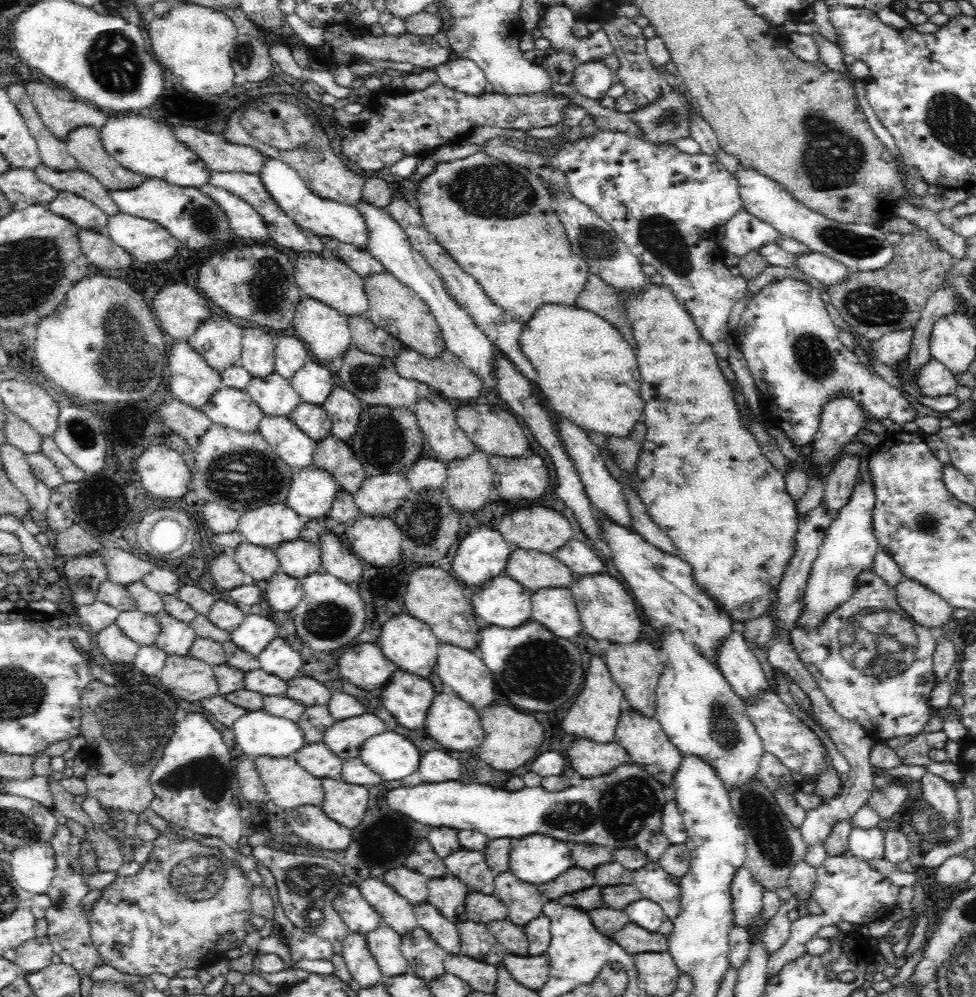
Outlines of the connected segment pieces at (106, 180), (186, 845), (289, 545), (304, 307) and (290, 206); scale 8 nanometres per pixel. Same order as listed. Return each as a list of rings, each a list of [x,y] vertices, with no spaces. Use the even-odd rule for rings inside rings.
[[[80,126],[69,132],[65,140],[68,155],[76,159],[79,169],[97,178],[106,190],[140,186],[147,178],[122,167],[104,148],[100,129]]]
[[[168,832],[160,835],[156,840],[153,840],[153,849],[147,858],[145,864],[142,864],[141,870],[132,876],[119,876],[116,880],[104,888],[100,898],[89,906],[88,924],[90,926],[90,934],[97,951],[104,960],[105,965],[118,969],[121,973],[136,975],[141,979],[147,978],[152,974],[163,974],[168,977],[168,980],[177,976],[178,972],[186,969],[207,969],[212,963],[222,960],[225,957],[225,952],[234,950],[236,942],[242,942],[246,939],[246,920],[250,920],[255,914],[253,913],[250,892],[252,892],[252,884],[244,874],[240,865],[234,859],[228,859],[222,850],[216,846],[205,846],[196,840],[187,838],[186,836],[178,835],[177,833]],[[114,944],[121,944],[120,951],[114,951]]]
[[[294,540],[280,542],[275,548],[279,570],[300,580],[313,573],[322,572],[321,552],[318,542]]]
[[[300,296],[300,302],[296,305],[296,315],[292,318],[290,332],[306,343],[307,349],[314,354],[318,362],[330,366],[334,358],[342,356],[352,345],[347,317],[340,315],[327,304],[307,296]]]
[[[267,158],[264,168],[258,175],[270,197],[296,224],[308,229],[316,236],[329,236],[353,244],[358,250],[368,252],[368,247],[365,246],[365,241],[368,240],[368,227],[364,224],[364,215],[360,215],[356,207],[316,196],[304,184],[298,171],[280,160]]]

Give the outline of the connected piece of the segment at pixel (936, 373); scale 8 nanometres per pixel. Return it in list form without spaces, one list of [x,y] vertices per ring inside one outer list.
[[[939,360],[927,362],[916,374],[918,387],[928,397],[952,396],[958,388],[955,376]]]

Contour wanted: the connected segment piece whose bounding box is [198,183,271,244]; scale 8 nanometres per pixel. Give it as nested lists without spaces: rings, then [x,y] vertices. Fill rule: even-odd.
[[[210,183],[198,186],[198,189],[212,197],[212,200],[220,205],[220,209],[224,210],[226,218],[230,221],[232,234],[242,236],[246,240],[254,240],[258,244],[270,242],[268,224],[264,223],[264,219],[260,218],[260,213],[248,202]]]

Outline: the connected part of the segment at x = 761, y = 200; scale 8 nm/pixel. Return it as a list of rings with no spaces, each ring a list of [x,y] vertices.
[[[738,169],[734,177],[746,211],[771,224],[781,235],[793,238],[808,246],[810,250],[841,262],[852,272],[880,271],[894,258],[893,244],[886,239],[880,227],[841,223],[814,212],[794,200],[776,181],[770,180],[762,172],[756,172],[755,169]]]

